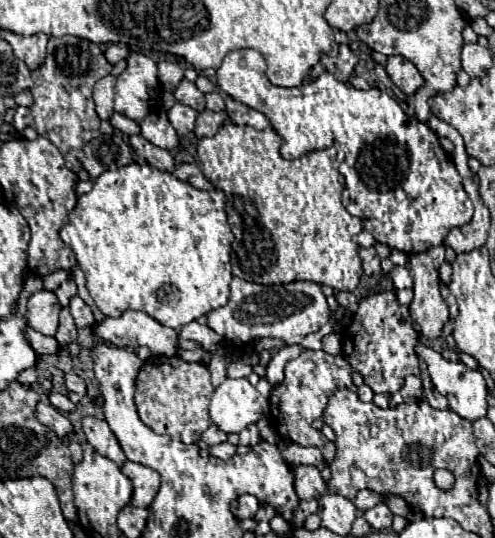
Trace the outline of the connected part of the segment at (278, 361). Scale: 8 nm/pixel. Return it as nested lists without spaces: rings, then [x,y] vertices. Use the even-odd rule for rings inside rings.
[[[287,345],[287,347],[279,349],[273,355],[271,363],[267,365],[267,381],[271,385],[279,385],[283,381],[283,367],[285,367],[285,363],[291,361],[291,359],[297,359],[301,351],[303,351],[301,345]]]

